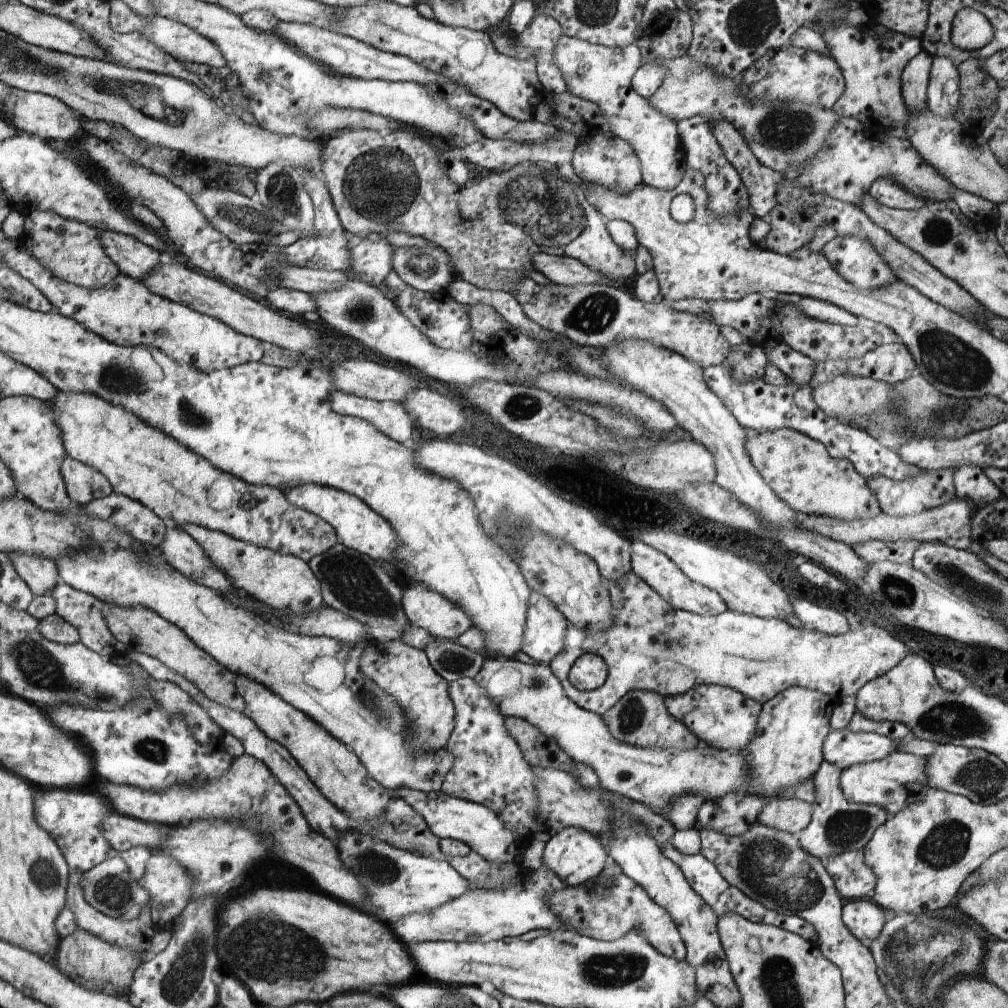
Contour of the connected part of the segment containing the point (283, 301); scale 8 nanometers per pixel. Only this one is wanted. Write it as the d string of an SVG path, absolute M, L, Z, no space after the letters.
M279 286L264 297L268 299L272 309L279 310L279 312L288 312L288 315L291 316L302 316L302 314L316 312L317 310L313 296L303 291Z

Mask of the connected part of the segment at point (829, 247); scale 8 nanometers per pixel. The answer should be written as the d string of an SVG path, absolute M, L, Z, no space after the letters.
M838 235L822 248L822 253L856 287L876 289L900 281L866 240Z

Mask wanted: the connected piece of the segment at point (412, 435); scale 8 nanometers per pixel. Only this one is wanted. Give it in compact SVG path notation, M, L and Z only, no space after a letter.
M339 390L330 400L336 413L359 417L374 425L388 439L402 444L414 444L418 440L418 428L400 403L376 401Z

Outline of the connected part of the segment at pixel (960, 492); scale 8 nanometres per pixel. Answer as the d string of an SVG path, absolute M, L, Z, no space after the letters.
M978 466L959 467L953 472L956 498L971 500L976 507L994 502L1002 496L994 482Z

